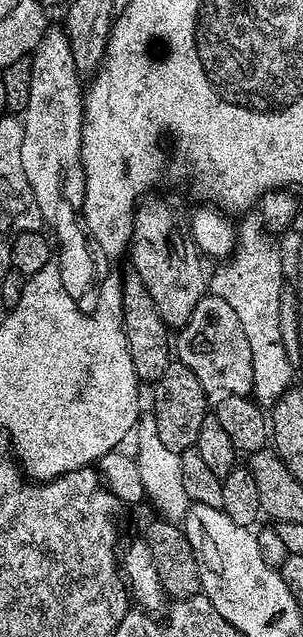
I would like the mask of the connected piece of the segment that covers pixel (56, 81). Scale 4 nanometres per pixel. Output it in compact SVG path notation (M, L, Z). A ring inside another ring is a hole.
M48 27L47 33L41 38L41 42L31 56L31 69L33 82L29 86L29 102L27 109L21 114L25 130L25 142L21 142L21 167L25 170L25 178L29 178L29 186L33 186L33 198L37 198L37 206L43 215L44 225L48 229L51 227L50 235L57 245L57 263L61 282L67 293L79 302L91 287L91 291L96 287L95 275L98 274L99 268L95 265L96 249L93 247L92 237L91 240L87 237L87 228L83 225L82 214L79 213L83 208L83 199L88 199L89 196L81 158L85 92L81 84L79 88L81 74L73 66L73 50L69 50L69 38L62 27Z

